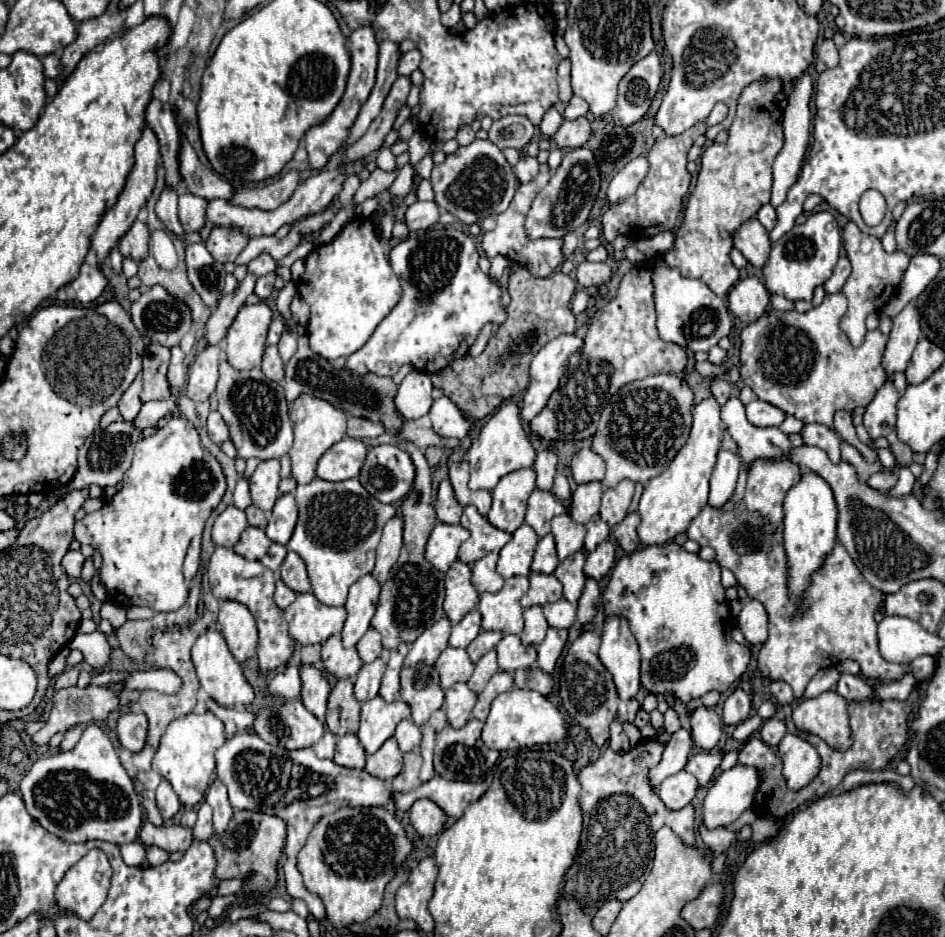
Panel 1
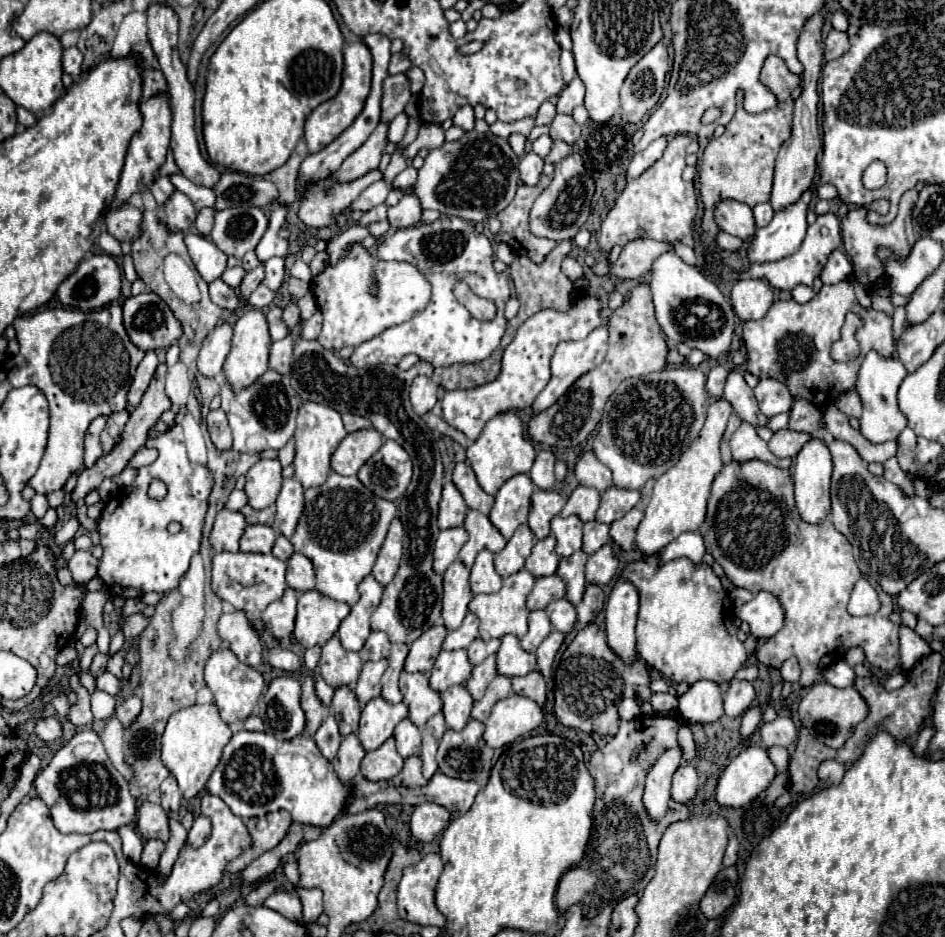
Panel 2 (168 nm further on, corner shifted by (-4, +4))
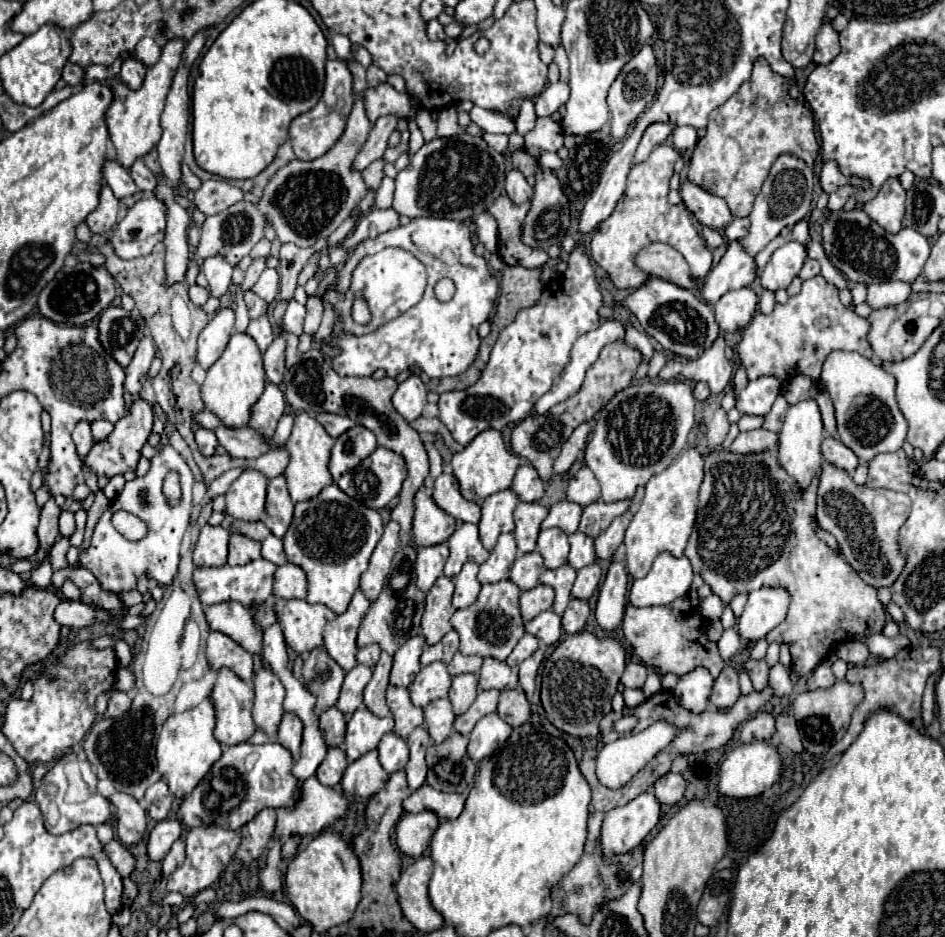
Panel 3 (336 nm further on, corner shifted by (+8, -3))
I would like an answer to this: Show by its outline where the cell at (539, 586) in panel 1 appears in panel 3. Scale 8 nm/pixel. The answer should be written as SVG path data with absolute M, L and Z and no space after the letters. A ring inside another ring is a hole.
M537 584L535 588L531 590L525 590L521 594L521 616L523 620L531 620L535 618L539 612L543 610L549 610L551 604L553 604L553 598L555 598L555 592L551 586L545 586L545 584Z

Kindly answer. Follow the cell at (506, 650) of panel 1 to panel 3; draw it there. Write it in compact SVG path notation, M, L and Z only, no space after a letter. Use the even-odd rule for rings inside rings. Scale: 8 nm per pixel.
M487 656L483 660L481 672L479 672L479 688L489 690L489 688L497 688L497 690L507 690L507 688L517 688L517 670L507 666L505 662Z

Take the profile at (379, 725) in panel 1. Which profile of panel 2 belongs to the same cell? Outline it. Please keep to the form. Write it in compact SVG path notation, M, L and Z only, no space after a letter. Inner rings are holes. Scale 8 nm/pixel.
M383 697L371 699L361 711L359 733L357 733L363 749L373 751L381 747L393 735L395 725L407 717L407 713L409 711L405 703L391 705Z

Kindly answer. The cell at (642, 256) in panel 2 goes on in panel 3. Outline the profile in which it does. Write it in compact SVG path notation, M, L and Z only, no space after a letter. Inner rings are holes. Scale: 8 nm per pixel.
M649 244L641 248L635 254L635 266L643 270L647 276L657 276L663 280L671 280L673 284L679 284L683 288L697 288L697 282L691 280L691 274L687 272L687 262L675 248L667 244Z

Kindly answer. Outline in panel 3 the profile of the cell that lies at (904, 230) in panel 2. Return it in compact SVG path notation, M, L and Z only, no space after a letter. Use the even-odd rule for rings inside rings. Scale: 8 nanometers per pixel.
M887 180L875 200L863 204L863 212L885 228L889 234L897 234L903 228L903 212L905 212L905 190L899 180Z

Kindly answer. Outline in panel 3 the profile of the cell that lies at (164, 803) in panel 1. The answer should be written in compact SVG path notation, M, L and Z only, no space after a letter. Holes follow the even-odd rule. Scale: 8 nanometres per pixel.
M159 780L157 784L153 784L151 788L147 788L145 792L145 804L147 804L147 814L153 820L165 820L169 814L173 802L173 794L167 790L167 784L163 780Z

